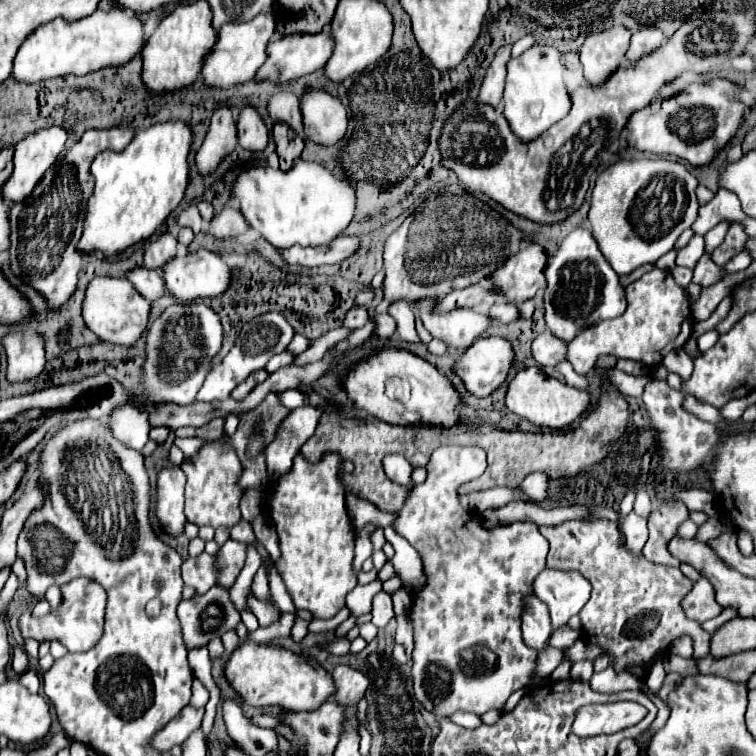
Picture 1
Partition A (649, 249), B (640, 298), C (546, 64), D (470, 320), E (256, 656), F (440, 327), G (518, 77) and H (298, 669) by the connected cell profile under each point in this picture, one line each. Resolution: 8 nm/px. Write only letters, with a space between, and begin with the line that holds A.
A
B
C G
D F
E H

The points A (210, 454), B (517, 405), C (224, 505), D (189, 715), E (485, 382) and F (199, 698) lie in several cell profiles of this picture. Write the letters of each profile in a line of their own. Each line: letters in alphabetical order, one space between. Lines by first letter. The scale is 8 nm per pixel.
A C
B
D
E
F

